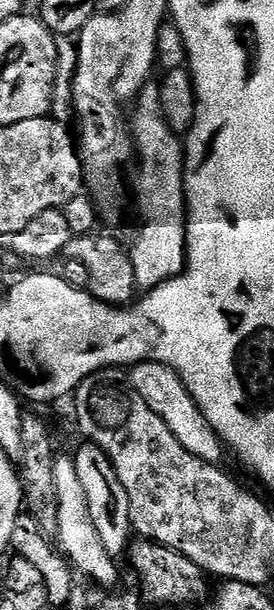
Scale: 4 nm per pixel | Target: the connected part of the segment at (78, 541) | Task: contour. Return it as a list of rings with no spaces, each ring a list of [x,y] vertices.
[[[62,455],[57,458],[54,479],[57,486],[59,519],[59,533],[56,537],[61,552],[75,570],[81,569],[86,576],[100,585],[115,588],[120,577],[120,571],[116,565],[117,560],[115,556],[106,552],[102,544],[98,529],[95,528],[94,520],[91,518],[90,507],[86,502],[86,493],[83,492],[75,460],[71,456]]]

